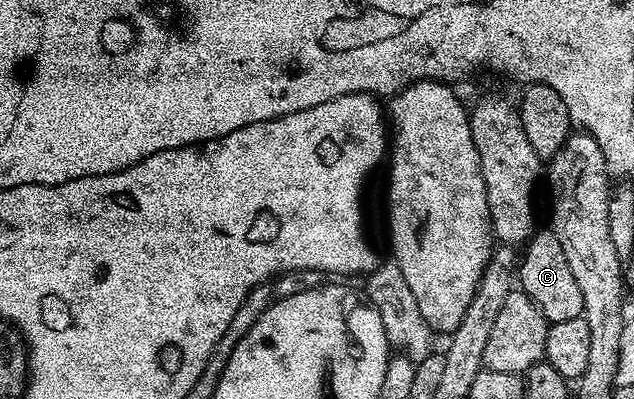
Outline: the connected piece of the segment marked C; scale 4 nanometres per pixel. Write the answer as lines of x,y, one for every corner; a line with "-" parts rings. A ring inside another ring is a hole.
550,230
537,231
536,235
528,241
523,252
518,260
519,291
525,292
539,306
549,325
570,322
570,318
583,316
582,290
578,290
578,282
574,279
574,274
570,274
566,254
562,254
562,246
555,234

